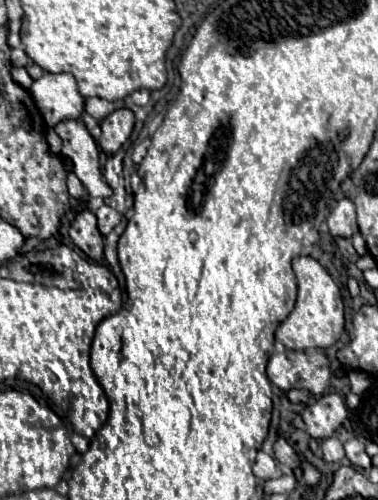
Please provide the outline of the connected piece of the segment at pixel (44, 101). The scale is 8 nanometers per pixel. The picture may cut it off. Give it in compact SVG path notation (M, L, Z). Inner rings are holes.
M44 73L40 79L36 79L32 83L30 93L32 93L36 107L40 109L44 121L48 123L48 127L54 127L66 119L78 119L84 111L84 97L80 97L76 79L70 73Z

